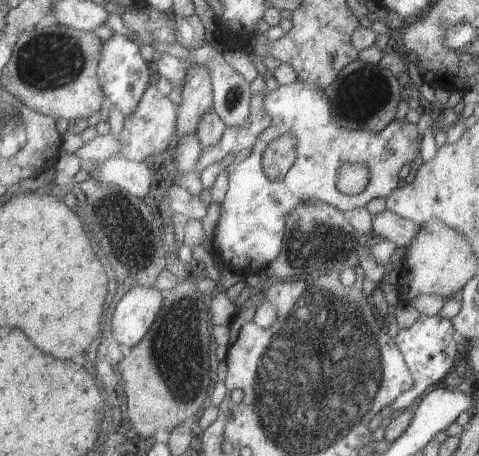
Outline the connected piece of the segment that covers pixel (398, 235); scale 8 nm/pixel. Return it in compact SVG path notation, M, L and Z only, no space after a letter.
M390 210L372 215L369 240L385 239L394 242L398 247L406 247L415 236L418 224L401 218Z

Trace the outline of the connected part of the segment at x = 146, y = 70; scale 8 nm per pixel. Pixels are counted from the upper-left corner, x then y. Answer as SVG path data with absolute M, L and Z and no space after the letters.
M113 33L107 40L102 41L101 52L97 68L98 82L102 83L109 102L121 111L123 117L127 116L148 87L151 66L141 57L139 43L119 33Z

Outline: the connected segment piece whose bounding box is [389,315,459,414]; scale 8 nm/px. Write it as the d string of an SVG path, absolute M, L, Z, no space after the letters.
M419 315L417 321L406 330L399 330L397 336L393 339L399 352L402 354L406 367L414 380L413 386L404 393L399 394L391 405L393 414L401 409L405 409L417 396L423 394L429 386L439 382L441 378L453 370L453 360L459 348L457 348L457 336L449 319L438 318L437 315L426 317Z

